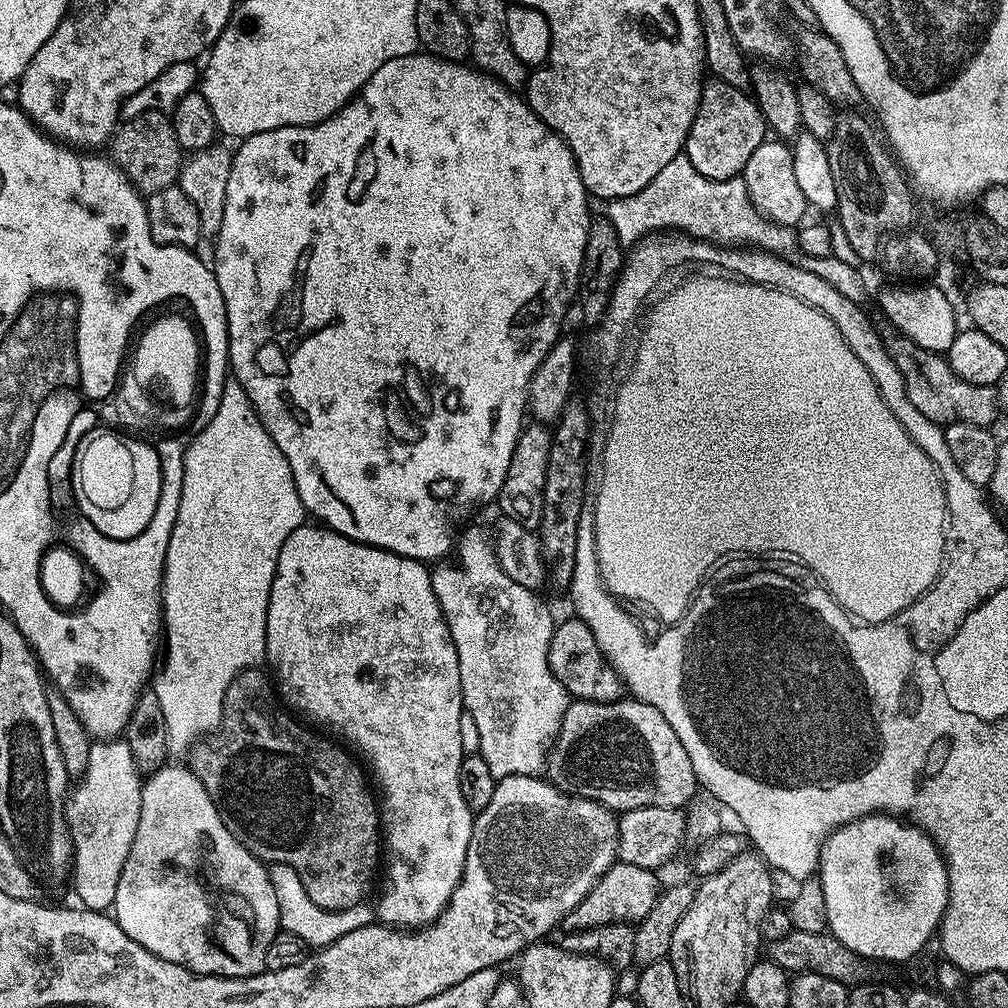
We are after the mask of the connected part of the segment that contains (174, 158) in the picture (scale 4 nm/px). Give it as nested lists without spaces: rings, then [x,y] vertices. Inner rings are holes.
[[[167,111],[143,112],[127,117],[115,129],[111,144],[111,159],[137,192],[151,194],[163,188],[173,187],[179,181],[182,149],[178,138],[174,138],[172,117]]]

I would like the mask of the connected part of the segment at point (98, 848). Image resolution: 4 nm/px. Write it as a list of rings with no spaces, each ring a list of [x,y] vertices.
[[[104,738],[93,743],[89,765],[76,785],[71,789],[64,805],[64,817],[68,820],[68,832],[72,835],[74,847],[70,884],[71,887],[76,887],[76,896],[80,899],[77,901],[88,911],[107,913],[116,903],[118,878],[126,866],[126,854],[130,854],[130,846],[134,842],[140,821],[142,773],[134,762],[134,754],[127,739]]]

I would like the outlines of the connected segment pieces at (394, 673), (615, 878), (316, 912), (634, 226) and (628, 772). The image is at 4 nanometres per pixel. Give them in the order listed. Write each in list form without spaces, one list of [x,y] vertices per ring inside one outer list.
[[[305,522],[298,530],[294,530],[294,534],[290,534],[290,538],[286,538],[282,546],[282,554],[278,554],[278,566],[274,574],[274,582],[270,586],[270,602],[266,610],[266,660],[276,667],[274,680],[282,700],[284,695],[283,703],[293,713],[301,712],[305,716],[303,719],[309,725],[317,724],[317,726],[312,725],[317,729],[329,728],[333,732],[331,733],[333,737],[341,736],[336,738],[341,741],[349,740],[368,759],[367,767],[369,769],[372,767],[376,771],[376,780],[380,783],[381,792],[379,792],[378,811],[382,825],[382,844],[386,849],[386,868],[388,864],[388,872],[392,875],[393,882],[400,888],[406,887],[407,884],[420,884],[416,888],[417,894],[420,895],[417,904],[404,896],[396,896],[392,900],[393,918],[400,924],[408,924],[400,926],[412,926],[417,923],[416,916],[412,913],[415,908],[422,915],[431,917],[439,913],[452,897],[452,892],[464,873],[466,850],[470,846],[472,837],[474,813],[466,806],[466,798],[462,798],[462,786],[458,786],[460,764],[466,755],[462,750],[460,729],[464,713],[464,695],[462,678],[458,670],[458,650],[454,646],[454,638],[450,638],[448,623],[438,606],[438,598],[434,594],[432,585],[432,574],[427,563],[388,552],[385,548],[376,548],[373,544],[351,540],[333,532],[327,526],[311,523]]]
[[[623,862],[613,864],[607,874],[588,891],[586,898],[582,898],[582,902],[578,902],[578,906],[574,906],[570,914],[566,914],[566,918],[562,921],[563,931],[565,933],[581,932],[603,924],[638,922],[646,918],[646,914],[654,910],[654,902],[660,897],[662,891],[662,883],[660,884],[656,876],[659,875],[651,868]]]
[[[274,864],[268,868],[270,886],[274,886],[274,894],[278,898],[278,914],[280,915],[280,926],[283,931],[290,934],[298,934],[302,942],[307,944],[309,949],[319,950],[328,944],[338,942],[342,934],[350,934],[350,930],[365,928],[373,923],[371,903],[365,902],[355,904],[349,908],[338,910],[326,910],[318,906],[318,902],[310,902],[310,894],[306,894],[306,886],[302,886],[302,878],[289,864]]]
[[[683,154],[670,158],[669,164],[662,169],[659,174],[650,178],[638,194],[630,194],[626,198],[607,201],[606,218],[618,230],[620,243],[631,246],[644,239],[651,232],[659,230],[681,230],[697,239],[710,240],[722,246],[757,246],[759,249],[771,252],[774,256],[781,256],[786,262],[796,266],[802,266],[804,270],[813,270],[813,257],[807,256],[800,249],[800,238],[797,229],[790,224],[776,224],[773,220],[768,220],[756,207],[746,190],[746,182],[740,176],[735,176],[729,180],[711,180],[698,170],[690,162],[690,158]]]
[[[621,698],[612,704],[599,704],[593,700],[573,699],[562,718],[562,726],[558,735],[556,735],[556,742],[552,745],[546,765],[546,776],[551,783],[564,792],[570,792],[574,796],[584,796],[587,800],[597,800],[599,804],[604,804],[620,814],[635,808],[683,809],[685,807],[684,803],[695,794],[696,788],[698,789],[696,771],[692,768],[690,754],[686,754],[686,746],[682,746],[682,742],[678,742],[678,734],[674,734],[674,726],[670,726],[670,722],[666,722],[666,718],[662,718],[662,714],[658,714],[658,710],[654,710],[654,706],[635,698]]]

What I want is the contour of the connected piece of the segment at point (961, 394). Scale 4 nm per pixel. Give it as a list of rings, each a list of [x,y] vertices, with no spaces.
[[[885,335],[884,344],[890,358],[894,358],[894,366],[898,366],[898,371],[902,374],[902,382],[906,382],[906,394],[910,402],[914,402],[915,408],[926,414],[930,422],[943,425],[945,421],[957,420],[986,429],[993,427],[996,415],[1002,411],[999,391],[993,385],[978,386],[958,378],[941,353],[926,350],[902,335]]]

